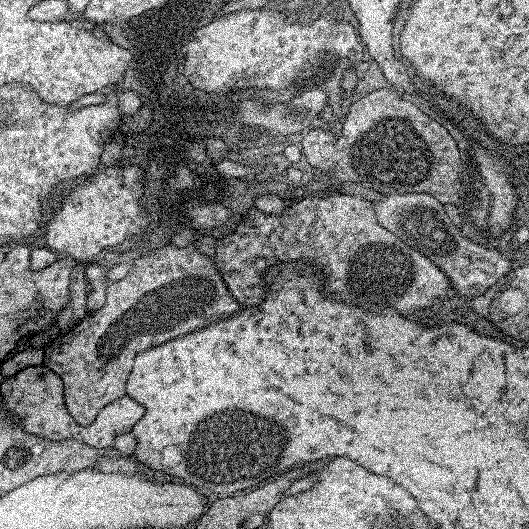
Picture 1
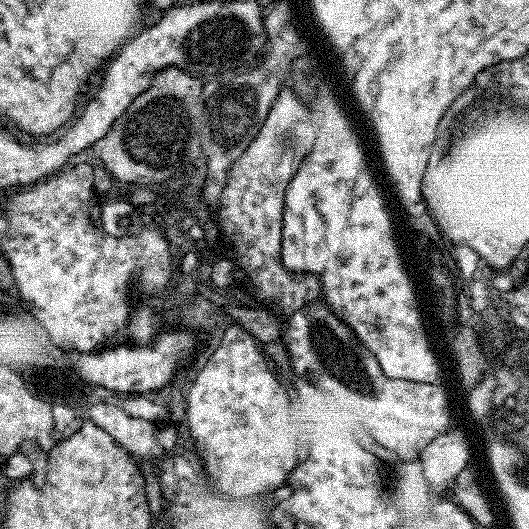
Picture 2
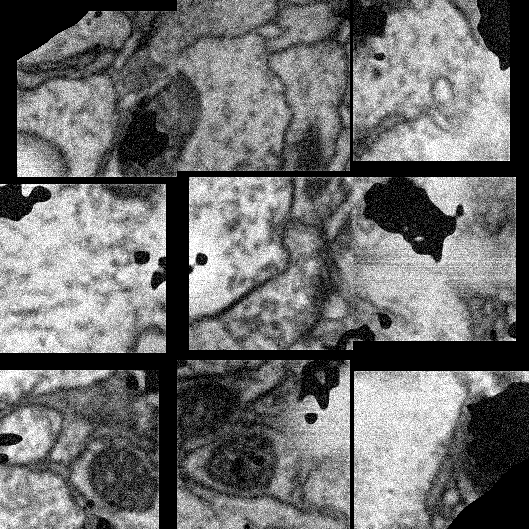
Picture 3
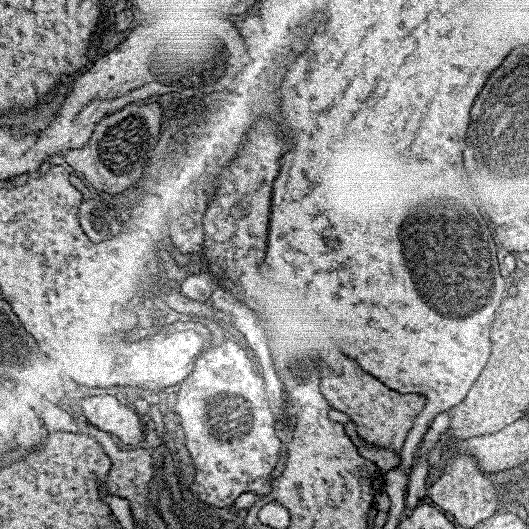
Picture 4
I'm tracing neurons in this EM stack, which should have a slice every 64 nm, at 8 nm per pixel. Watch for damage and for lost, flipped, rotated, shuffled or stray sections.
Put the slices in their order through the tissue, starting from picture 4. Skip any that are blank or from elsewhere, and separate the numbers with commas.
4, 3, 2, 1

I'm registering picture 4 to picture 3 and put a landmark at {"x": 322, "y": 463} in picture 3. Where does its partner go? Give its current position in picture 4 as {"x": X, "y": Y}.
{"x": 76, "y": 207}

